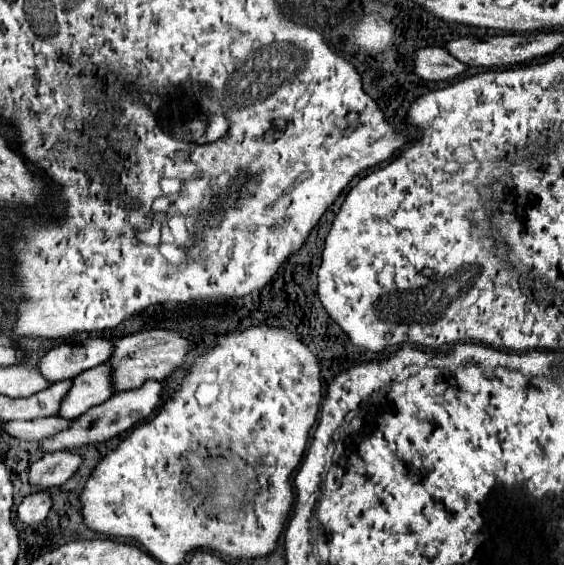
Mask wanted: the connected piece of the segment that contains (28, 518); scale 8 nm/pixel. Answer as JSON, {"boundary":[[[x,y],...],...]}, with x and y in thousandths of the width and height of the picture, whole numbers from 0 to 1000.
{"boundary":[[[64,869],[60,876],[43,880],[43,887],[32,897],[32,919],[39,919],[43,926],[57,929],[57,926],[71,926],[82,919],[85,904],[92,897],[92,880],[85,869]]]}

